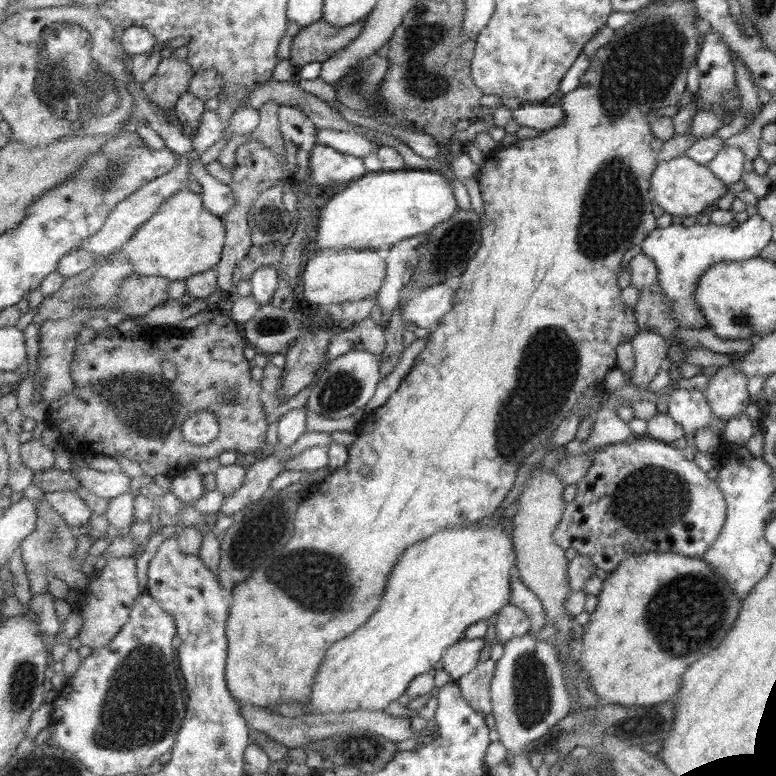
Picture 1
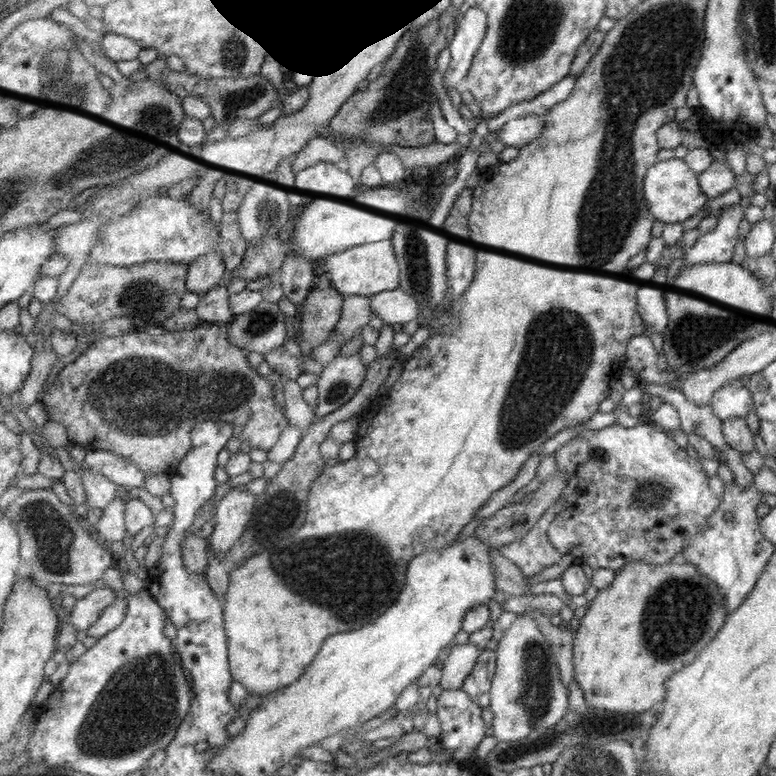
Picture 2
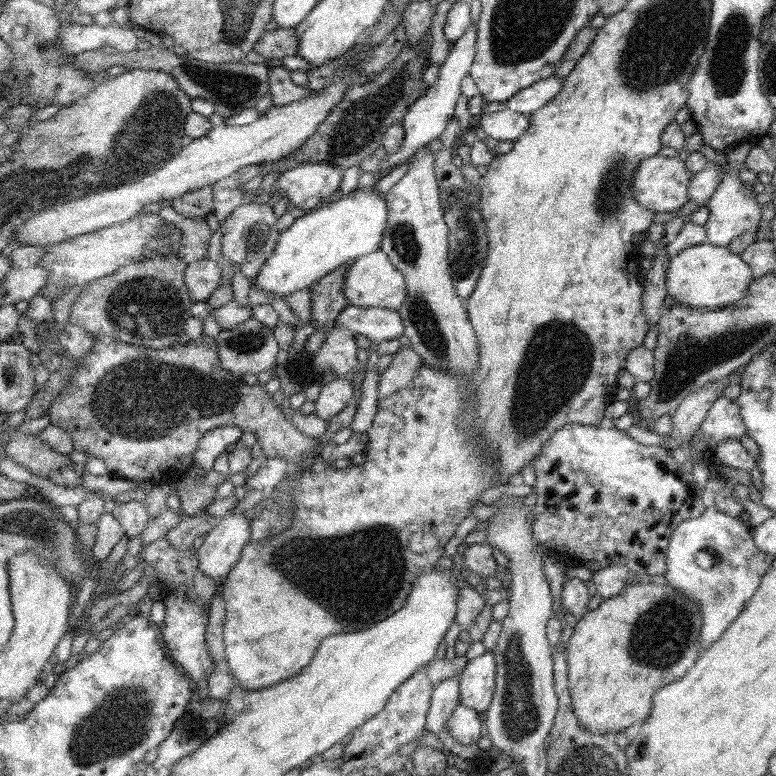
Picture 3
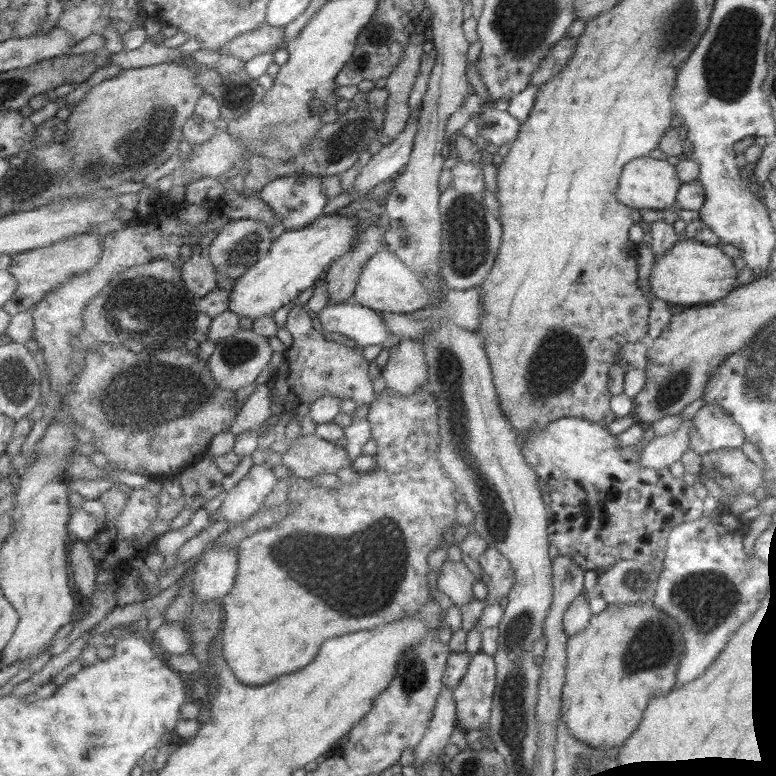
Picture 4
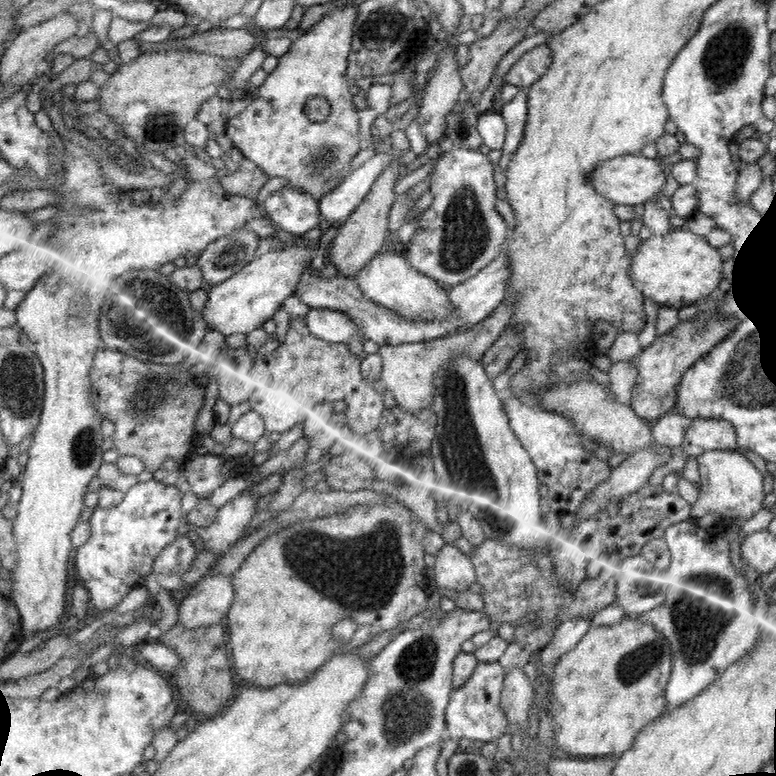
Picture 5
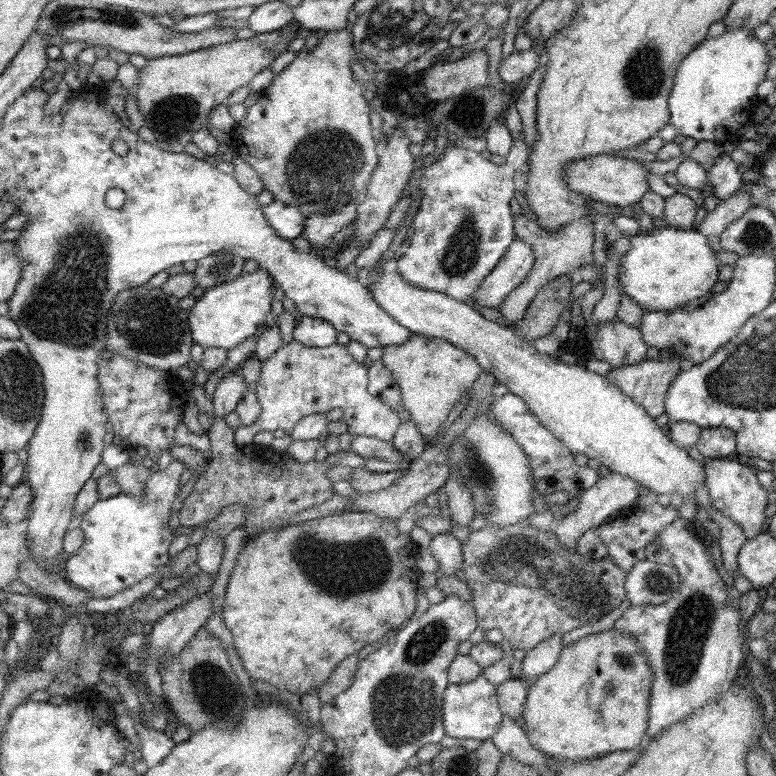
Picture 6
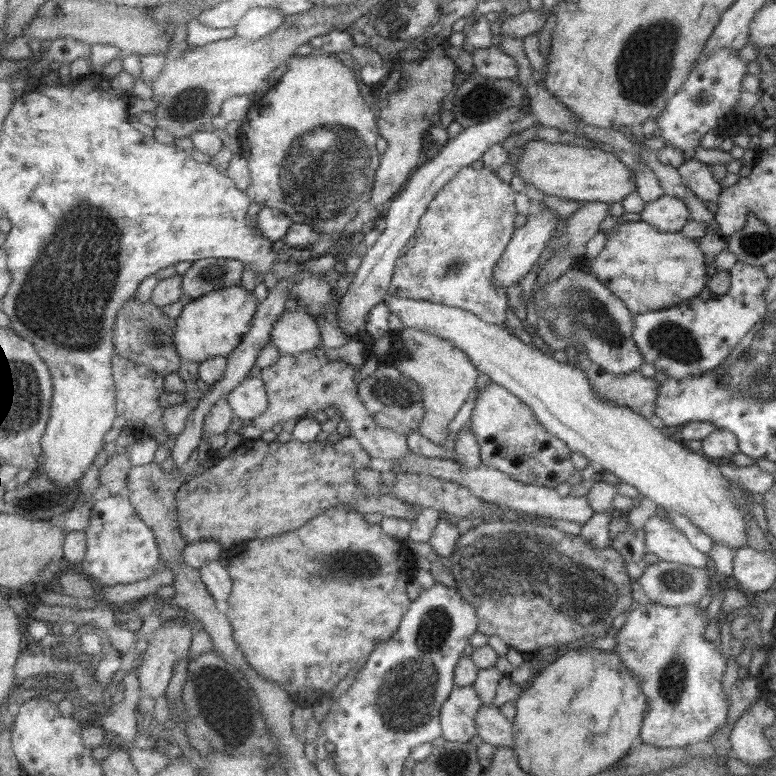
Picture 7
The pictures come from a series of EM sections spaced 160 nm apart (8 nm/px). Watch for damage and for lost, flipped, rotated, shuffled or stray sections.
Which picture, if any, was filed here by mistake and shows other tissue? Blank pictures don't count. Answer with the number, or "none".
none

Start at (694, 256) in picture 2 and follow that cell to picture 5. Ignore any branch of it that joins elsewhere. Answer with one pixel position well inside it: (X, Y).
(713, 88)

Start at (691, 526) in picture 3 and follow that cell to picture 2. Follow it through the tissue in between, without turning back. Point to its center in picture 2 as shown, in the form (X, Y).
(731, 551)

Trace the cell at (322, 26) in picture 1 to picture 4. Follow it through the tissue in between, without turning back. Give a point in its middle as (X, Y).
(254, 43)

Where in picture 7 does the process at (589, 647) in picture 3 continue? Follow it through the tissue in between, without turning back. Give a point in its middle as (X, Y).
(585, 711)

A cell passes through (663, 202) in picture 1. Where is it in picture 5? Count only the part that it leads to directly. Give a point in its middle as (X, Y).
(629, 180)

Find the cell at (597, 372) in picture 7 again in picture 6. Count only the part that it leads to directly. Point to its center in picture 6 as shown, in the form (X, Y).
(646, 384)

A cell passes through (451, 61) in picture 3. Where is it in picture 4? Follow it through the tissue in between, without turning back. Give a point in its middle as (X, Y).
(388, 164)

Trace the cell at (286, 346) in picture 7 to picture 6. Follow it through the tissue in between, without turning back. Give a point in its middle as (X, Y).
(312, 332)

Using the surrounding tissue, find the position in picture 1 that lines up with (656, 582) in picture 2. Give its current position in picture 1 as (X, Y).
(655, 587)

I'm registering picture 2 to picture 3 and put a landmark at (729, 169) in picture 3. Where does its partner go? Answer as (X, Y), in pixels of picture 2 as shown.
(727, 175)

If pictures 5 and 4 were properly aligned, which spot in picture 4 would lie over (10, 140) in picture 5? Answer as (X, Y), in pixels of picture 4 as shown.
(14, 142)

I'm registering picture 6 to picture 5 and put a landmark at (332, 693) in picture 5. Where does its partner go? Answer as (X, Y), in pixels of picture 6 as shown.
(328, 691)

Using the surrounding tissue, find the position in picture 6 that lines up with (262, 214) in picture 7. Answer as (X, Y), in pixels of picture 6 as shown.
(262, 214)

